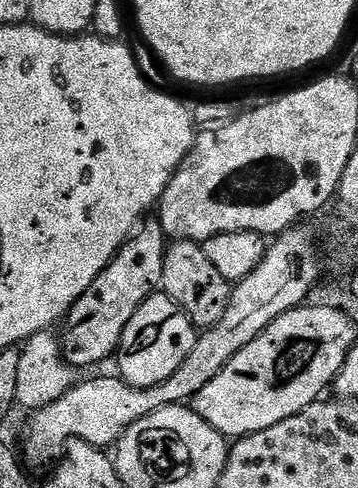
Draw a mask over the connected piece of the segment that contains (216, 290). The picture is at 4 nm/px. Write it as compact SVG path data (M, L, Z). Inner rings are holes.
M181 240L168 247L162 291L182 308L196 329L212 328L222 318L229 306L232 287L232 281L225 279L221 270L217 270L217 266L213 266L213 262L205 258L202 247L196 241Z

